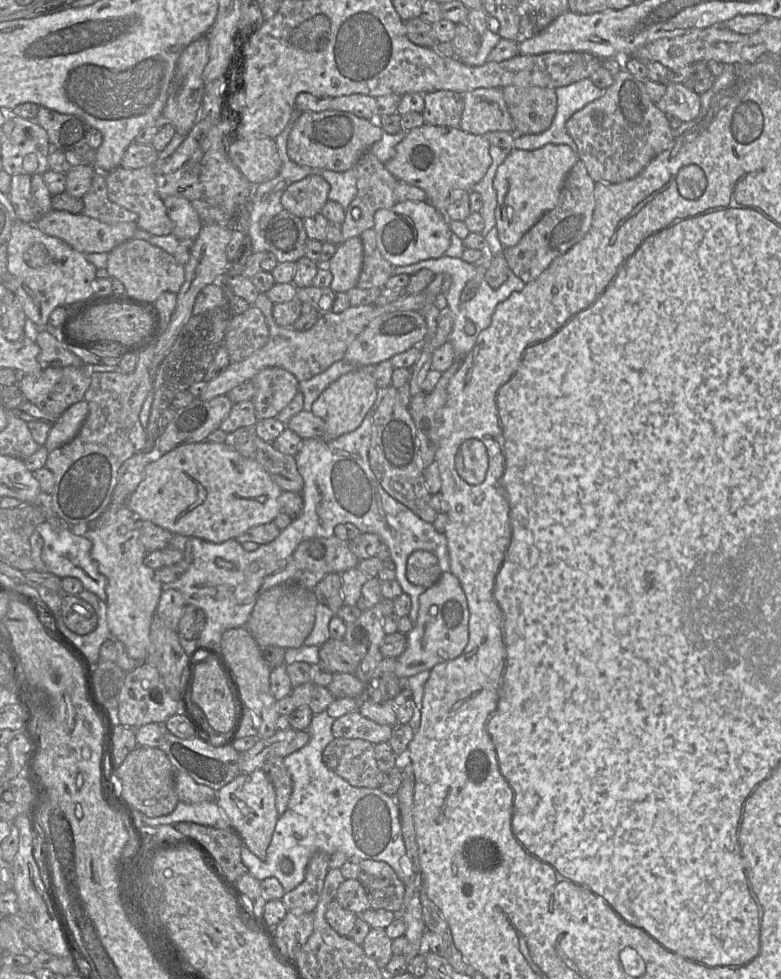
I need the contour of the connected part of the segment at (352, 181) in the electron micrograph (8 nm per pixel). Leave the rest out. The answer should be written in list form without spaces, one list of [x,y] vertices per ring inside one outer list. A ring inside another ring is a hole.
[[[355,167],[344,171],[336,172],[331,170],[313,170],[319,173],[330,184],[331,188],[328,199],[338,202],[344,209],[347,209],[357,195],[357,170]]]

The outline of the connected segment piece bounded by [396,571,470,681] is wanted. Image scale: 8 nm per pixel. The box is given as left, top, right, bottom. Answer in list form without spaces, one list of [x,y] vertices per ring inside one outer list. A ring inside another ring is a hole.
[[[442,572],[438,581],[419,597],[418,619],[407,633],[404,652],[397,658],[397,676],[404,681],[460,656],[469,641],[469,617],[466,594],[459,579],[452,572]]]

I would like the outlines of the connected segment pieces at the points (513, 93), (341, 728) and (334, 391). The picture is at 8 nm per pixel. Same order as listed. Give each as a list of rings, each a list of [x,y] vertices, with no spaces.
[[[507,86],[502,91],[515,124],[514,135],[540,134],[551,126],[557,110],[554,89]]]
[[[353,711],[334,720],[332,733],[334,738],[363,739],[378,744],[388,742],[394,727],[378,724]]]
[[[357,369],[342,375],[330,384],[313,403],[311,412],[325,422],[324,440],[334,440],[357,429],[371,410],[379,387],[373,376]]]

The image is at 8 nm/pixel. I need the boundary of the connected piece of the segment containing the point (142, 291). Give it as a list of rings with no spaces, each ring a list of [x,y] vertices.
[[[130,239],[112,249],[108,253],[107,270],[112,278],[116,278],[123,283],[127,295],[149,301],[156,301],[159,298],[159,296],[164,292],[173,292],[177,294],[185,280],[185,267],[184,265],[181,265],[176,261],[174,255],[171,255],[162,248],[159,248],[158,246],[155,246],[149,243],[148,241],[142,239]]]

